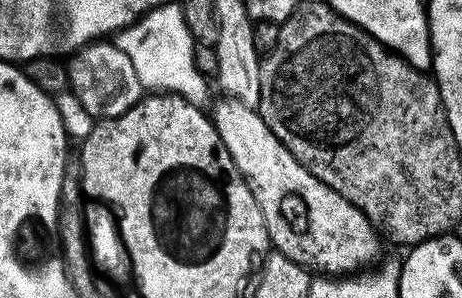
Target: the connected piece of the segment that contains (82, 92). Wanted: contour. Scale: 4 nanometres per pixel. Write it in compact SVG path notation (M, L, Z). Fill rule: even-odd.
M91 41L85 47L79 47L69 59L69 90L73 91L80 105L88 109L91 119L118 119L144 97L144 88L136 77L136 69L132 69L132 61L124 57L117 42Z

